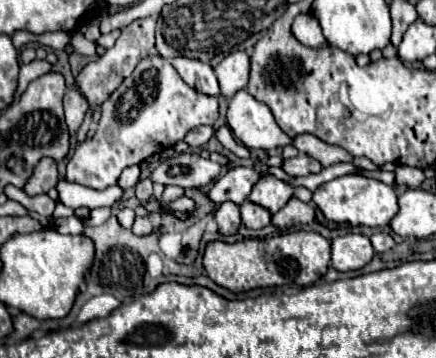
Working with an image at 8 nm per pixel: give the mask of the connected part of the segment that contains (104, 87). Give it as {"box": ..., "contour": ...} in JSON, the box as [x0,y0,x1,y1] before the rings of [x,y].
{"box":[75,17,158,111],"contour":[[[145,17],[145,19],[133,21],[129,27],[125,27],[121,31],[121,37],[115,41],[115,45],[111,49],[105,51],[103,57],[99,57],[97,61],[87,63],[81,69],[81,73],[75,77],[75,83],[77,83],[79,91],[81,91],[81,95],[85,97],[89,109],[95,111],[95,107],[101,107],[101,103],[111,97],[111,93],[123,83],[123,79],[133,73],[133,69],[137,67],[137,63],[141,59],[158,55],[155,48],[155,30],[156,19],[153,19],[153,17]]]}

